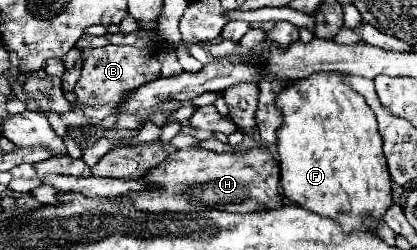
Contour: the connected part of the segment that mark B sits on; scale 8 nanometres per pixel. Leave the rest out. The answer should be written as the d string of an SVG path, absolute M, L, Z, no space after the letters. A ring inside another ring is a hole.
M103 46L83 50L83 72L75 86L75 108L61 114L69 128L85 126L87 118L105 118L121 108L121 100L127 92L157 80L160 77L161 64L158 49L133 48L133 46Z

